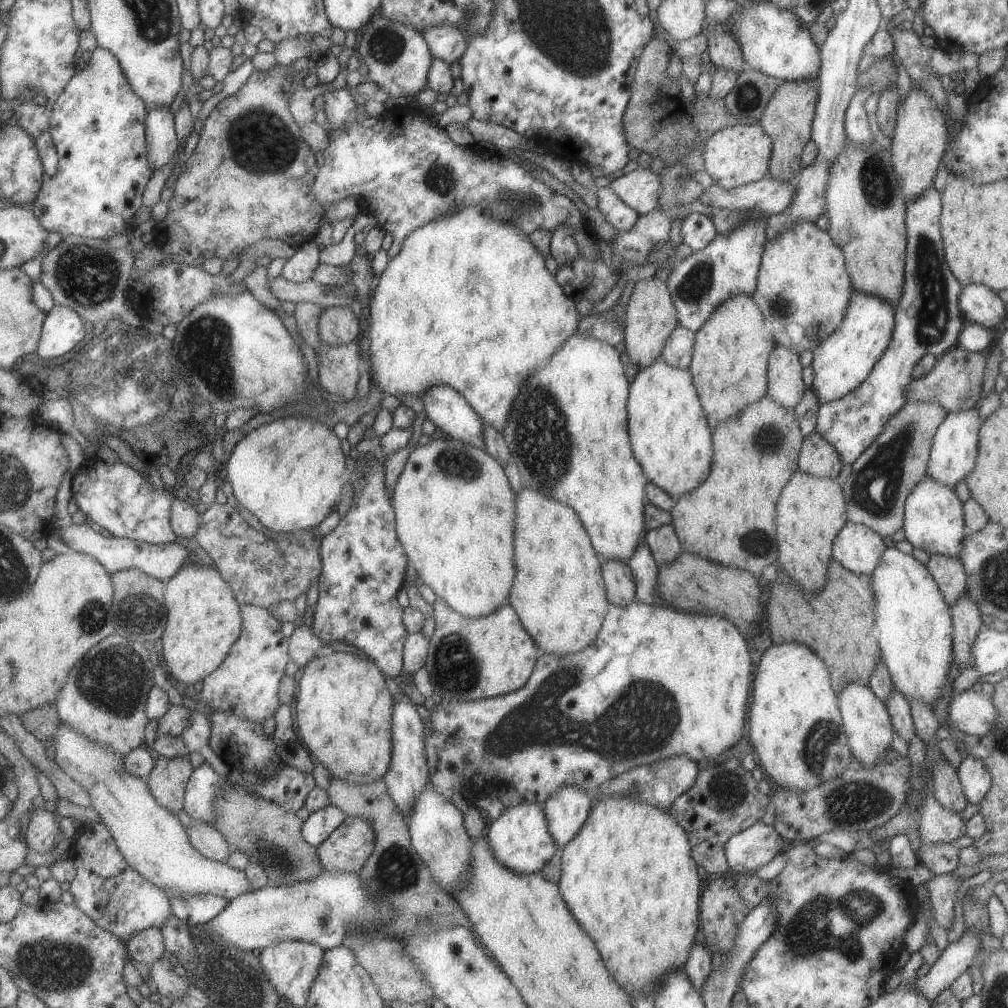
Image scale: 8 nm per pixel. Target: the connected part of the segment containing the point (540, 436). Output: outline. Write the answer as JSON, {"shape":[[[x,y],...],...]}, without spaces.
{"shape":[[[574,333],[574,336],[567,338],[566,342],[560,346],[558,352],[552,354],[552,358],[550,358],[550,362],[546,363],[546,366],[541,366],[538,370],[535,370],[534,374],[531,374],[530,378],[524,382],[524,386],[520,388],[518,396],[514,399],[510,418],[508,418],[508,422],[506,422],[506,426],[504,426],[504,430],[501,433],[506,439],[506,444],[510,448],[510,452],[514,454],[514,462],[518,464],[518,468],[522,472],[522,482],[526,486],[534,488],[534,490],[540,490],[548,498],[556,498],[556,502],[560,502],[560,504],[562,502],[568,504],[580,517],[601,559],[618,560],[618,562],[624,562],[624,564],[628,565],[628,560],[634,554],[634,550],[638,550],[638,544],[646,538],[646,533],[648,532],[646,528],[645,508],[648,502],[646,484],[648,484],[649,480],[634,456],[630,442],[627,414],[629,384],[624,373],[624,364],[620,360],[620,351],[621,348],[610,346],[606,342],[600,342],[600,340],[594,340],[588,334],[582,336],[582,334]]]}

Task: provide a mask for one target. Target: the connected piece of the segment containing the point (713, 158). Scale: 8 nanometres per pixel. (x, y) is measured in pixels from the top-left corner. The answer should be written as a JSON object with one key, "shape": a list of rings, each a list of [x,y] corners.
{"shape":[[[743,122],[717,130],[706,141],[703,159],[706,172],[718,186],[730,190],[768,177],[772,141],[759,122]]]}

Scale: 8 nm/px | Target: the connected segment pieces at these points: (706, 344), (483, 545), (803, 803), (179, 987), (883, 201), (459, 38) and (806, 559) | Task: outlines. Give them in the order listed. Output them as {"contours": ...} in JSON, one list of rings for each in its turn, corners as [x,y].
{"contours":[[[[745,294],[728,298],[695,333],[689,369],[706,420],[714,428],[767,395],[767,366],[775,342],[758,304]]],[[[446,436],[411,450],[398,478],[391,503],[400,544],[420,578],[434,590],[436,598],[442,598],[464,616],[482,618],[509,604],[516,574],[512,550],[516,520],[514,498],[508,475],[487,450]]],[[[886,750],[878,766],[866,768],[856,758],[850,768],[834,780],[821,782],[806,792],[792,792],[773,788],[770,802],[774,804],[775,821],[773,827],[778,834],[791,843],[812,843],[820,834],[826,832],[871,831],[882,827],[895,814],[900,812],[908,790],[910,790],[910,758],[900,756],[896,750]]],[[[164,959],[152,962],[149,966],[149,973],[161,995],[170,998],[172,1001],[185,997],[189,986],[188,980],[176,975],[172,966]]],[[[875,139],[870,146],[854,146],[846,140],[844,150],[830,166],[825,214],[830,221],[830,236],[844,253],[853,289],[882,298],[896,310],[904,290],[907,206],[899,191],[890,152]]],[[[452,24],[426,28],[423,35],[430,47],[432,56],[438,60],[444,60],[450,66],[453,63],[459,63],[460,58],[466,52],[466,36]]],[[[798,471],[784,486],[776,508],[778,560],[784,572],[790,574],[790,580],[794,580],[806,594],[816,594],[826,588],[834,538],[847,521],[846,499],[838,479],[816,478]]]]}

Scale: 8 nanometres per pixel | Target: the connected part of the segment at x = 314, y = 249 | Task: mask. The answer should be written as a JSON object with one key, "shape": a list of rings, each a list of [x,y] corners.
{"shape":[[[312,241],[296,249],[296,254],[285,262],[281,275],[290,282],[303,283],[312,279],[320,265],[320,248]]]}

